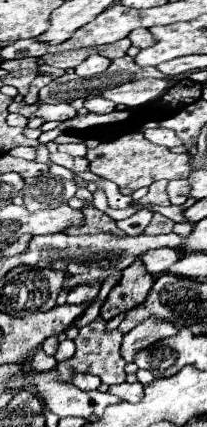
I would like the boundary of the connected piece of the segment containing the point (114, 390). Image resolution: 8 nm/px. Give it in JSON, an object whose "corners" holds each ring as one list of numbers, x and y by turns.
{"corners":[[120,383,120,385,110,385,108,391,110,391,112,395,116,395,116,397,120,397,122,401,130,401,130,403,140,401,140,397,144,395,142,383]]}

